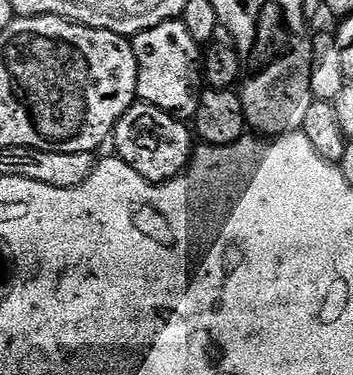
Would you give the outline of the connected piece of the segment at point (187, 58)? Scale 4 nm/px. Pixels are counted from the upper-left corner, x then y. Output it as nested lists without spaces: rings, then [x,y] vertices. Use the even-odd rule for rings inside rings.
[[[183,20],[167,21],[131,38],[138,59],[137,98],[173,115],[196,112],[196,98],[202,85],[202,49],[186,31]]]

